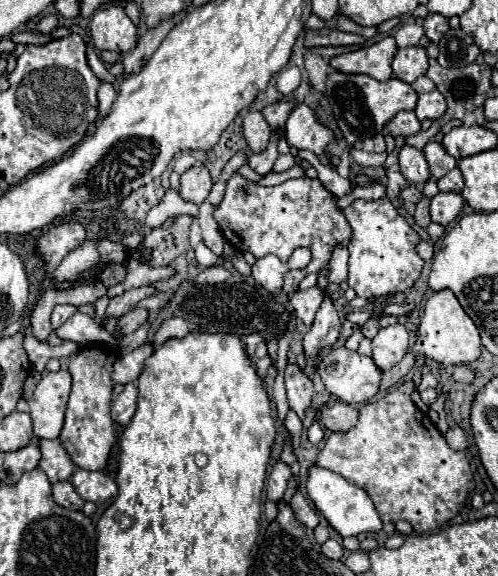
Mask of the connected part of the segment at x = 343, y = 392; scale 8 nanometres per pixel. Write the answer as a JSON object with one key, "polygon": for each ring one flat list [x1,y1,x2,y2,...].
{"polygon":[[346,347,334,349,318,363,320,377,326,389,344,403,366,403,376,397,382,369,370,357,364,357]]}

